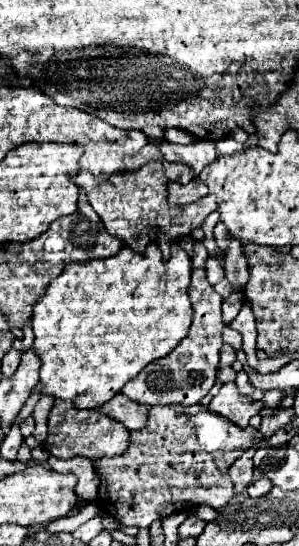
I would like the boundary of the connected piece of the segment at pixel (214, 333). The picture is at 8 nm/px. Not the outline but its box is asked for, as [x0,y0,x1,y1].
[121,268,225,406]

